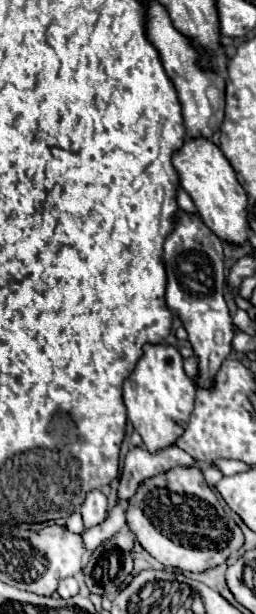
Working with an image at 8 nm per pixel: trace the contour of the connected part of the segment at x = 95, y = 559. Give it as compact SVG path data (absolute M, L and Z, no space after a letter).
M129 528L97 546L83 566L83 582L91 594L117 594L133 572L135 534Z

